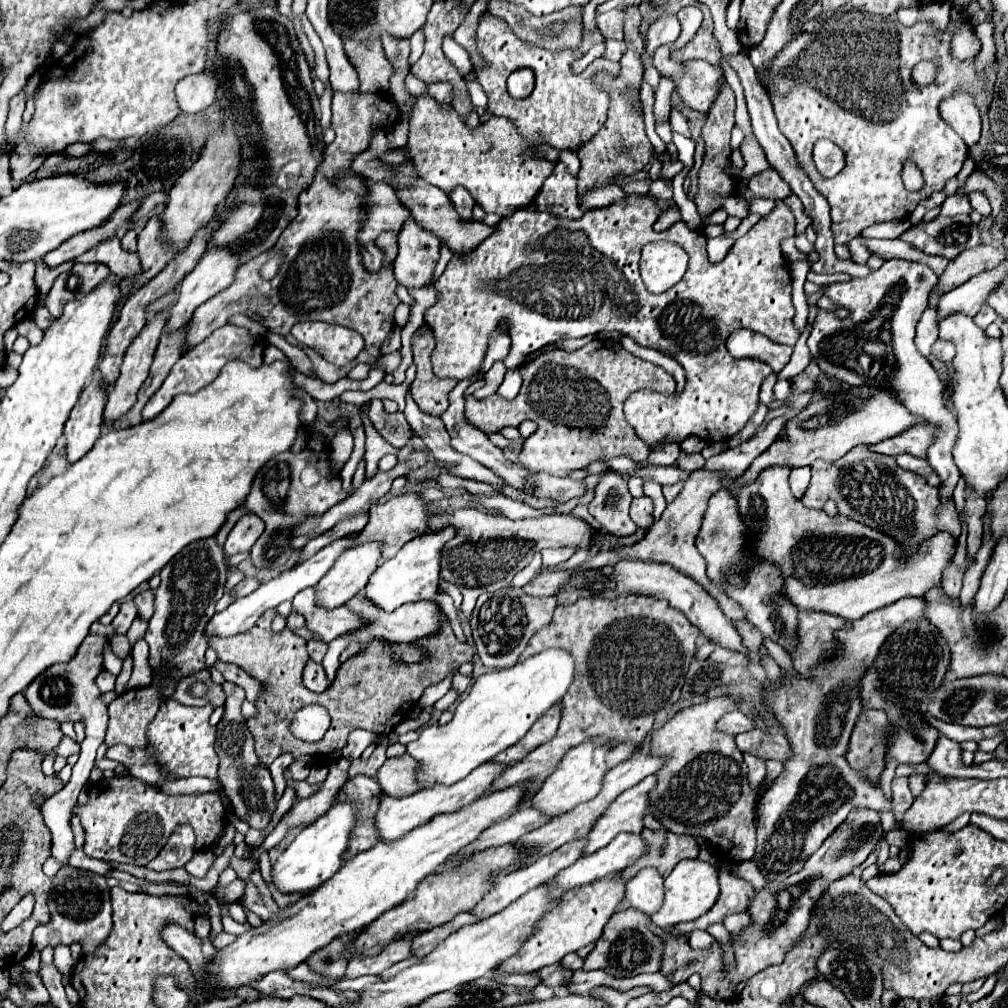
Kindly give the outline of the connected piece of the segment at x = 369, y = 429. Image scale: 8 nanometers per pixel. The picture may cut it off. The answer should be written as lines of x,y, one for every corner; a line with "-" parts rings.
364,414
364,430
366,430
366,476
372,476
378,470
378,460
388,454
388,452
396,452
396,448
392,444
388,444
370,424
370,420

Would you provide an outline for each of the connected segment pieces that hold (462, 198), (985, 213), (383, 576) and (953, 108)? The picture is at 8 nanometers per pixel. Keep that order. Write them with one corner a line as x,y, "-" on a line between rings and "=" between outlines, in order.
457,186
449,195
450,201
455,206
461,218
467,220
472,216
474,199
462,186
=
980,192
970,194
970,202
972,202
972,208
974,208
982,218
988,218
988,216
990,216
990,202
986,200
984,194
980,194
=
444,528
442,532
436,534
422,534
414,540
410,540
408,544
404,544
400,548
400,552
382,562
376,572
370,576
366,588
364,588
364,596
366,600
370,600
374,606
382,608
384,612
394,612
398,606
408,604
408,602
418,602
418,600
430,600
436,602
446,614
451,622
451,627
460,642
466,642
467,639
461,627
461,621
458,617
457,609
453,604
452,598
446,593
438,593
438,580
440,580
440,570
438,570
438,558
440,558
440,550
446,544
446,540
450,540
454,536
454,528
=
956,92
950,98
944,98
938,106
940,116
952,130
966,142
966,146
974,146
980,140
980,114
970,92

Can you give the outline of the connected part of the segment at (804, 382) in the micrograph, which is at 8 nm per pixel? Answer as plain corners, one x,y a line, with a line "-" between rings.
812,360
812,362
806,366
804,372
800,372
798,376
794,376
794,378
790,380
792,394
790,394
790,398
786,400
786,406
782,406
780,410
770,410
770,412
766,414
764,422
760,424
760,428
756,430
756,434
754,434
748,442
742,442
740,446
734,446
734,448
726,448
724,452
720,452
720,454
712,456
710,460
706,460
706,466
704,466
702,470
692,472
690,478
688,478
686,484
684,484
682,492
674,498
674,502
670,502
670,504
666,506
666,510
662,512
660,520
654,522
654,526
646,532
646,536
644,536
640,542
636,542
634,546
618,548
618,550
608,550
608,552
602,550
602,552
594,554
592,560
586,562
586,564
580,566
580,568
584,568
584,570
604,568
604,566
614,566
614,564
620,562
620,560
644,560
644,562
670,564
670,566
682,570
684,574
690,574
698,584
702,584
702,586
718,600
722,612
724,612
730,620
734,620
734,622
738,622
738,620
740,620
740,622
746,622
746,612
744,612
734,600
730,600
726,594
718,592
718,590
714,588
714,584
708,580
706,562
704,558
698,554
698,550
696,550
696,546
694,546
694,540
696,540
696,534
698,534
698,530
700,530
702,516
704,516
706,506
708,506
708,498
714,496
720,488
724,488
724,482
726,482
726,480
734,480
734,478
742,476
742,472
752,464
752,460
754,460
756,456
760,456
760,454
780,436
780,432
782,432
782,428
786,426
786,422
788,422
794,414
800,412
800,406
802,406
802,404
806,404
806,400
802,400
800,394
810,394
810,398
812,398
812,390
814,390
814,386
816,386
816,380
818,380
820,374
822,374
822,370
820,370
818,364

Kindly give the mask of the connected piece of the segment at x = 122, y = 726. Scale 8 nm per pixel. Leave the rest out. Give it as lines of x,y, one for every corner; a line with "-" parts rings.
156,686
126,690
108,706
110,724
106,744
114,746
122,742
128,748
146,748
146,728
156,716
160,704
162,700

